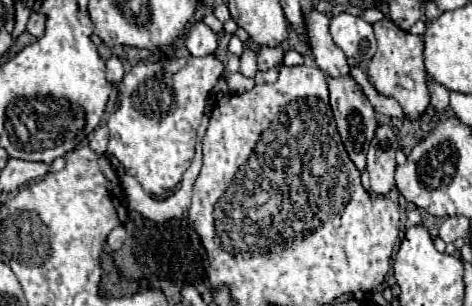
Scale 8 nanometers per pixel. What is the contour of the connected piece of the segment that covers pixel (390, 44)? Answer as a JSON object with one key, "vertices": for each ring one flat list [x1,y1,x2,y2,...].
{"vertices":[[384,18,374,24,378,50,374,58,368,64,368,78,372,78,372,84,376,90,384,96,392,96,400,102,404,114,412,120,416,120,426,106,430,104,430,92,428,92,428,74,422,62,422,50,424,50,424,36,416,36,410,32,404,32,398,28,390,18]]}

